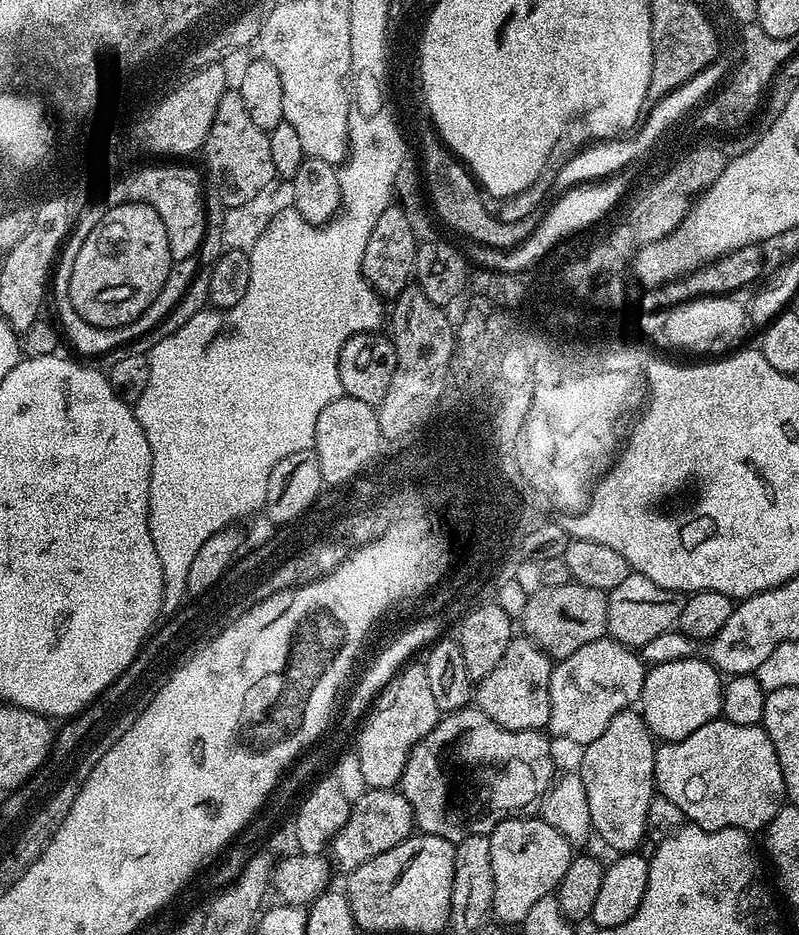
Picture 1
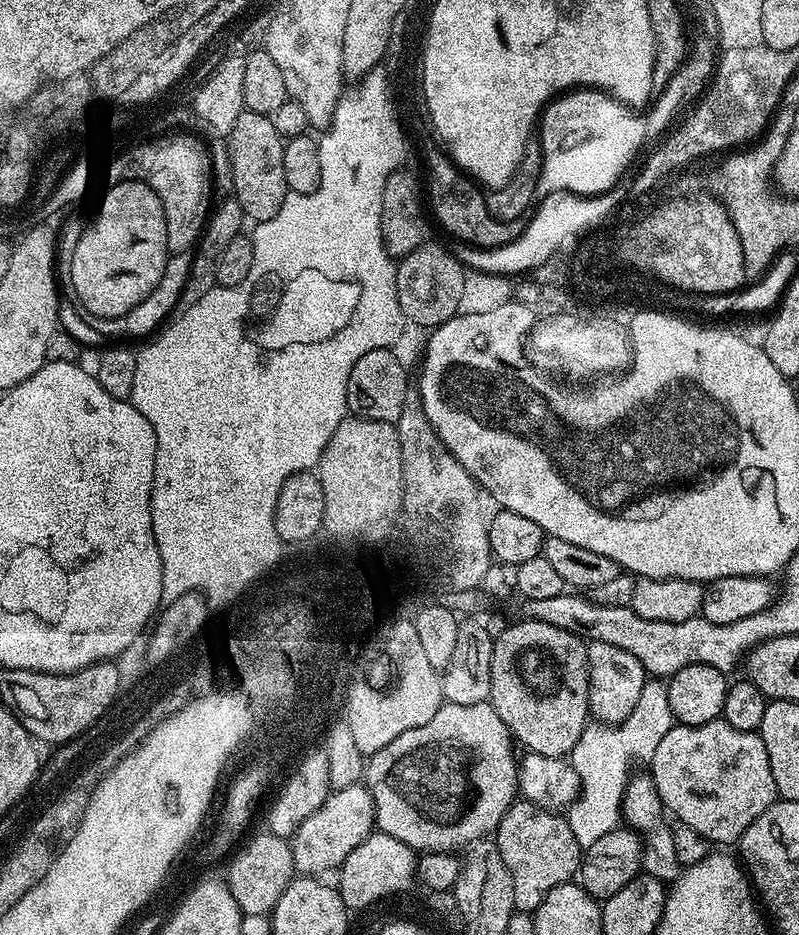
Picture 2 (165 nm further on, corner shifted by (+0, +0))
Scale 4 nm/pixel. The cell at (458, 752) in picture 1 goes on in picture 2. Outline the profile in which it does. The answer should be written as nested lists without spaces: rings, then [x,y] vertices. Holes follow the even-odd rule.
[[[447,702],[441,704],[438,714],[434,714],[434,718],[430,718],[430,722],[426,722],[426,726],[414,726],[414,730],[406,730],[406,734],[398,734],[398,738],[394,738],[394,742],[390,742],[390,746],[382,746],[382,750],[367,757],[362,780],[368,789],[373,808],[376,811],[375,827],[381,832],[390,834],[390,838],[398,838],[398,842],[410,846],[420,854],[425,852],[455,853],[465,846],[471,846],[476,841],[485,839],[489,834],[495,833],[500,819],[518,796],[518,756],[517,753],[512,753],[512,744],[514,745],[512,733],[504,725],[502,718],[498,718],[491,703],[485,702],[474,706],[458,706]]]

